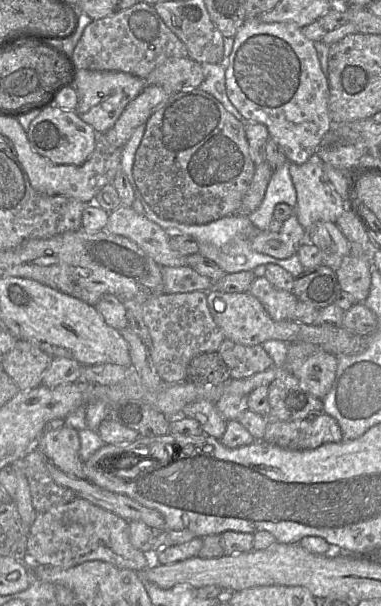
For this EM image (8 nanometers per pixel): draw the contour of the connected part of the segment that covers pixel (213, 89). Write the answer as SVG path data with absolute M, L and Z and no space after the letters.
M201 63L204 72L204 81L199 88L213 95L222 105L244 125L247 121L230 101L226 90L225 63Z

